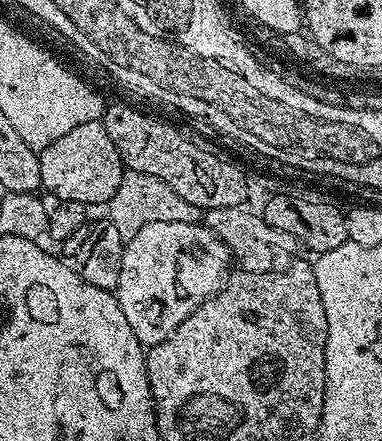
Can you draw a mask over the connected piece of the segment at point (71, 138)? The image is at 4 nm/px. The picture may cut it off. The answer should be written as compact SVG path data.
M93 120L76 126L56 142L41 149L40 178L42 188L57 199L72 204L105 205L122 184L124 165L112 138L106 133L105 123Z

